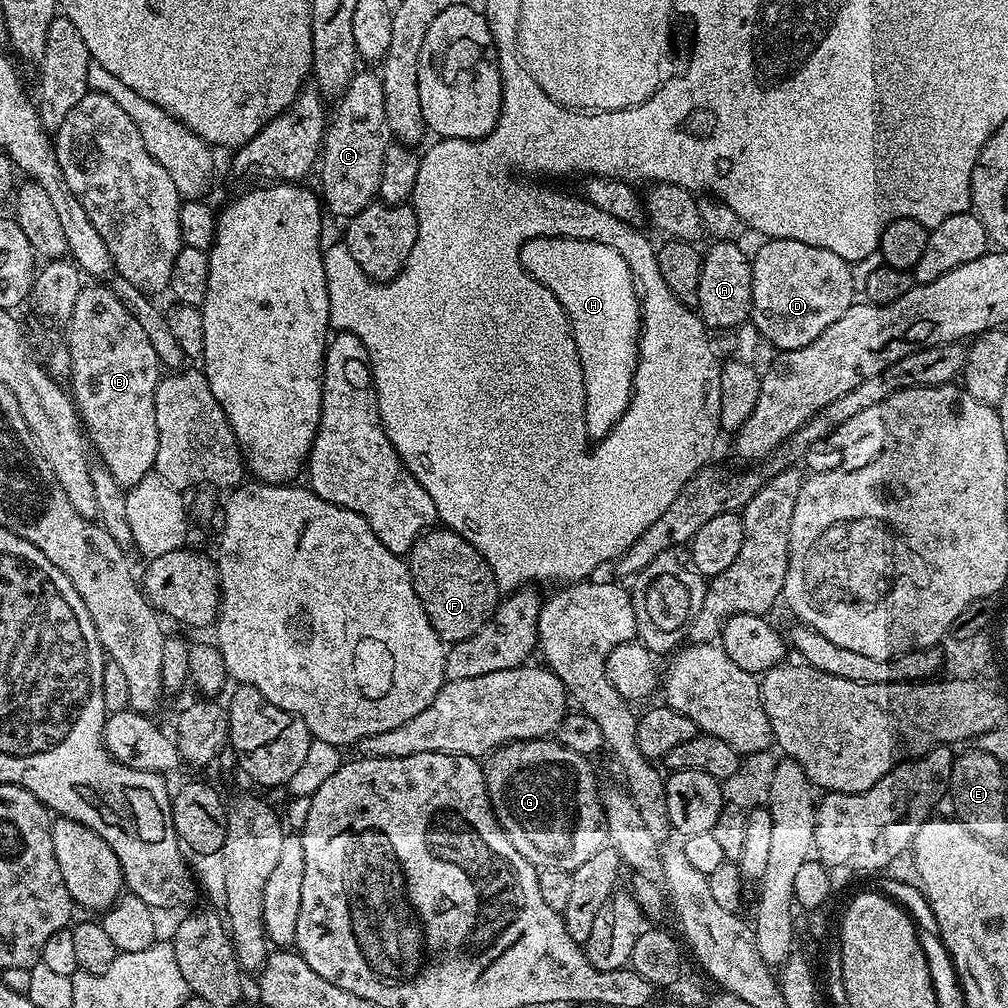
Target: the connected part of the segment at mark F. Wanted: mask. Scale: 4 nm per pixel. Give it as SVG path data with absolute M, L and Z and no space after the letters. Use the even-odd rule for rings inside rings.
M436 526L422 533L412 549L406 553L406 563L412 574L414 590L426 610L426 618L430 618L430 626L434 626L445 645L451 646L470 638L478 630L482 630L484 623L496 613L496 605L500 603L502 593L496 585L494 574L480 551L470 546L470 542L466 542L466 538L458 533L443 526Z

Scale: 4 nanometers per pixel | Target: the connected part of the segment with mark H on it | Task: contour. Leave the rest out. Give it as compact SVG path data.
M539 236L538 238L530 238L520 247L520 265L523 266L535 280L542 282L542 286L546 286L546 290L550 290L550 294L554 294L554 298L558 298L558 302L564 308L564 313L568 315L568 320L572 324L572 337L576 343L578 358L582 366L582 378L584 379L584 421L586 422L586 430L593 441L599 442L611 432L612 428L619 422L622 414L628 408L628 403L632 401L632 379L636 373L636 358L640 338L640 301L636 299L636 287L632 281L630 266L626 266L626 258L622 258L622 254L618 254L618 250L614 250L602 242L594 242L593 240L571 240L565 236Z

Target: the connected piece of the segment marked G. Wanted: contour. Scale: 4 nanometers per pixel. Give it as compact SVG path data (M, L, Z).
M556 738L538 740L512 740L493 748L483 761L484 781L492 812L502 830L514 842L514 850L529 860L537 870L572 871L594 858L598 850L609 843L607 823L604 820L604 806L601 800L602 788L596 785L589 757L570 750Z

